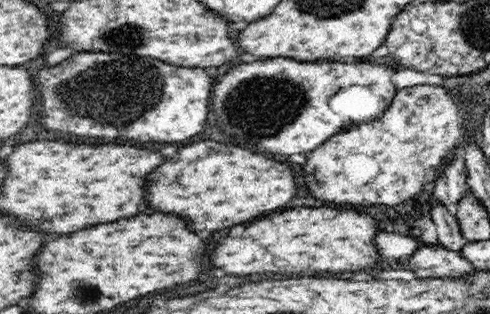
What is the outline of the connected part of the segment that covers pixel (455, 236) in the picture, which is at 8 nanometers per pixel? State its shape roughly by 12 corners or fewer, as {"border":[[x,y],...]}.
{"border":[[439,202],[428,215],[438,242],[461,250],[463,235],[453,207]]}

